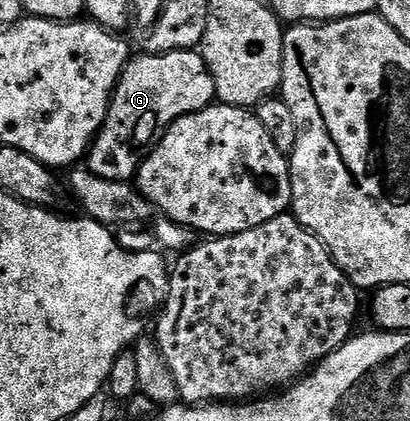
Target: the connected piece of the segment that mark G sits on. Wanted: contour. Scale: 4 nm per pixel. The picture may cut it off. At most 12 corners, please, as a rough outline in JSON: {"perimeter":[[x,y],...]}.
{"perimeter":[[201,51],[138,54],[85,157],[93,176],[135,179],[138,136],[216,100]]}

